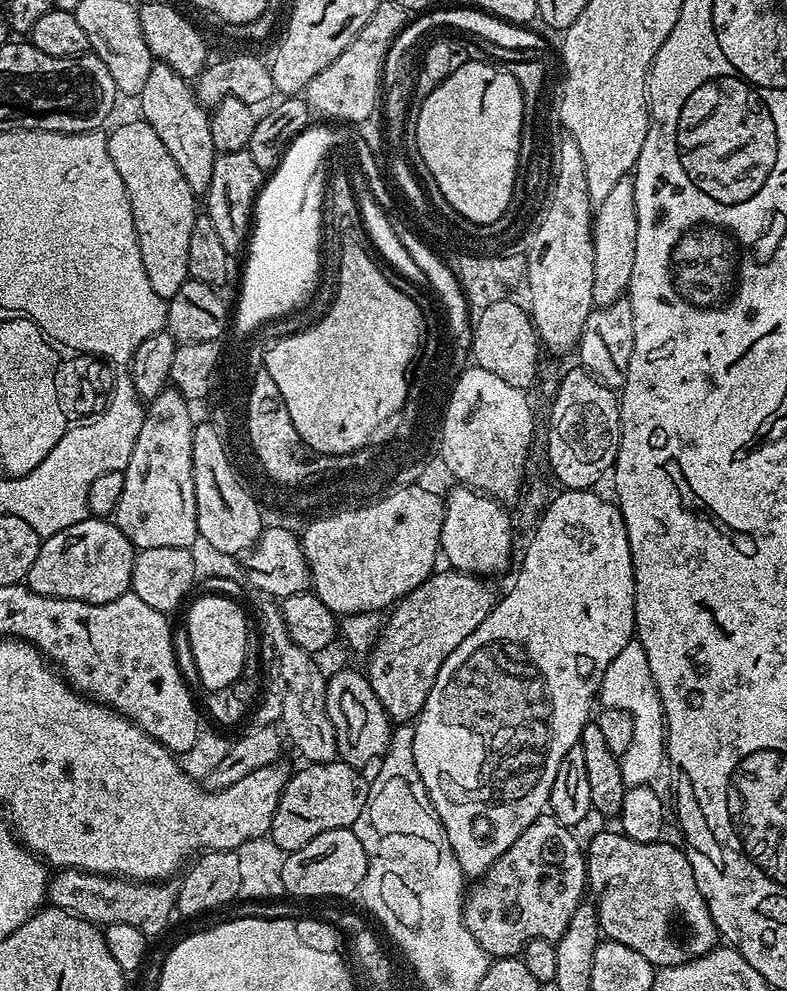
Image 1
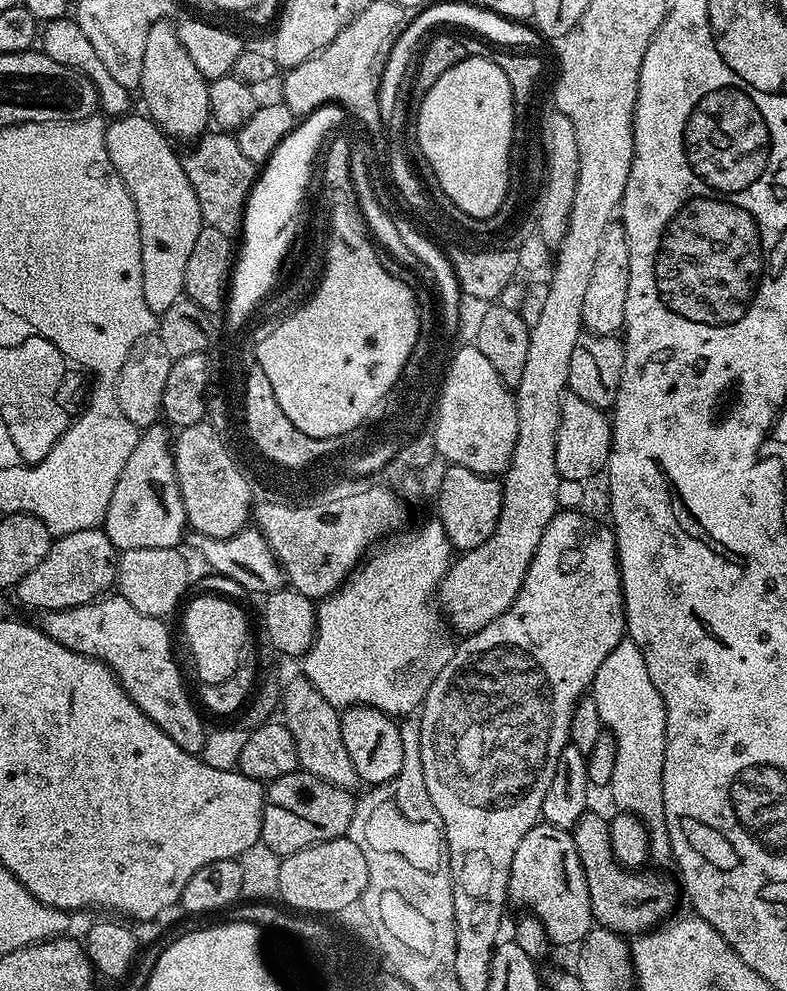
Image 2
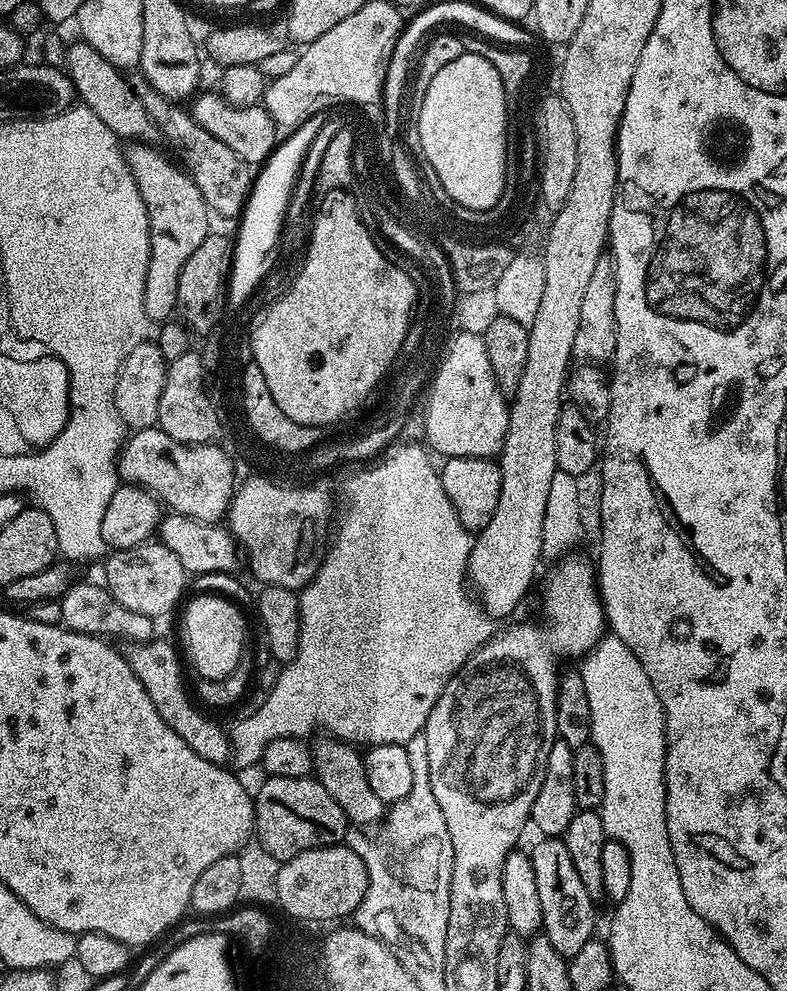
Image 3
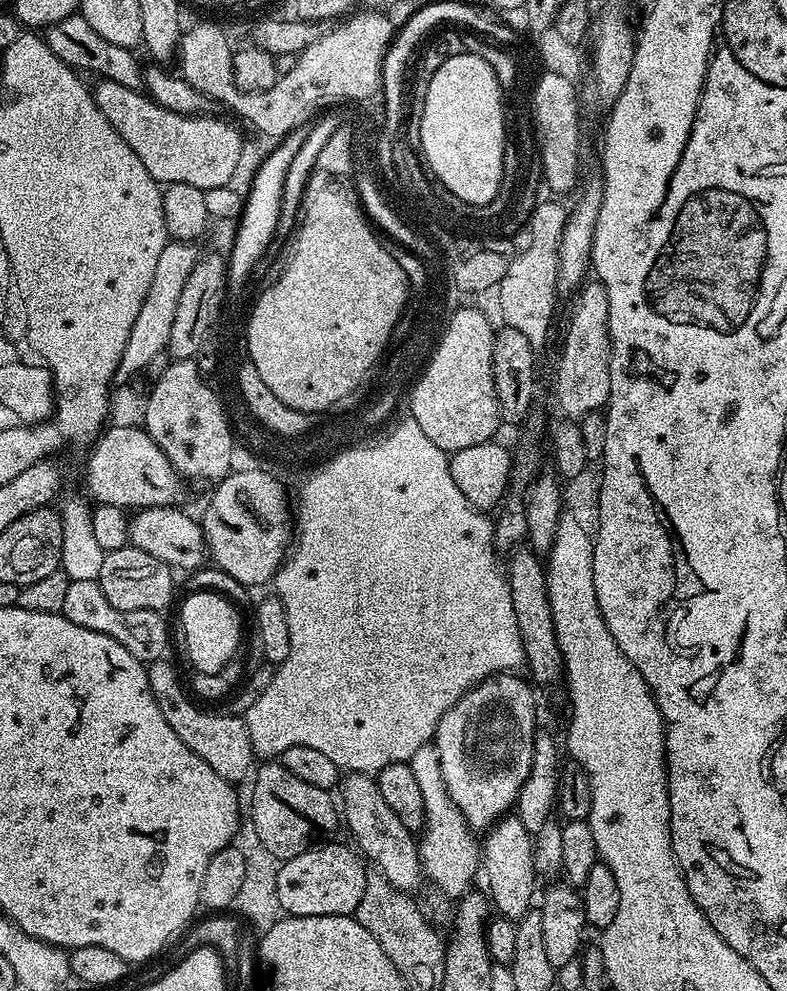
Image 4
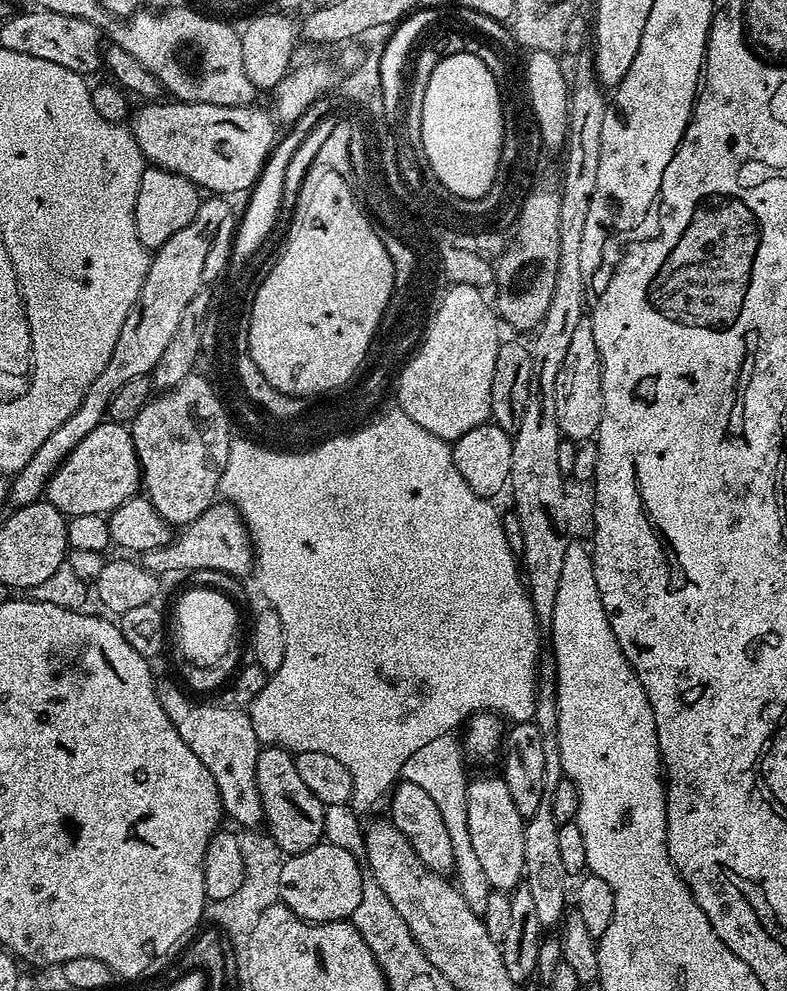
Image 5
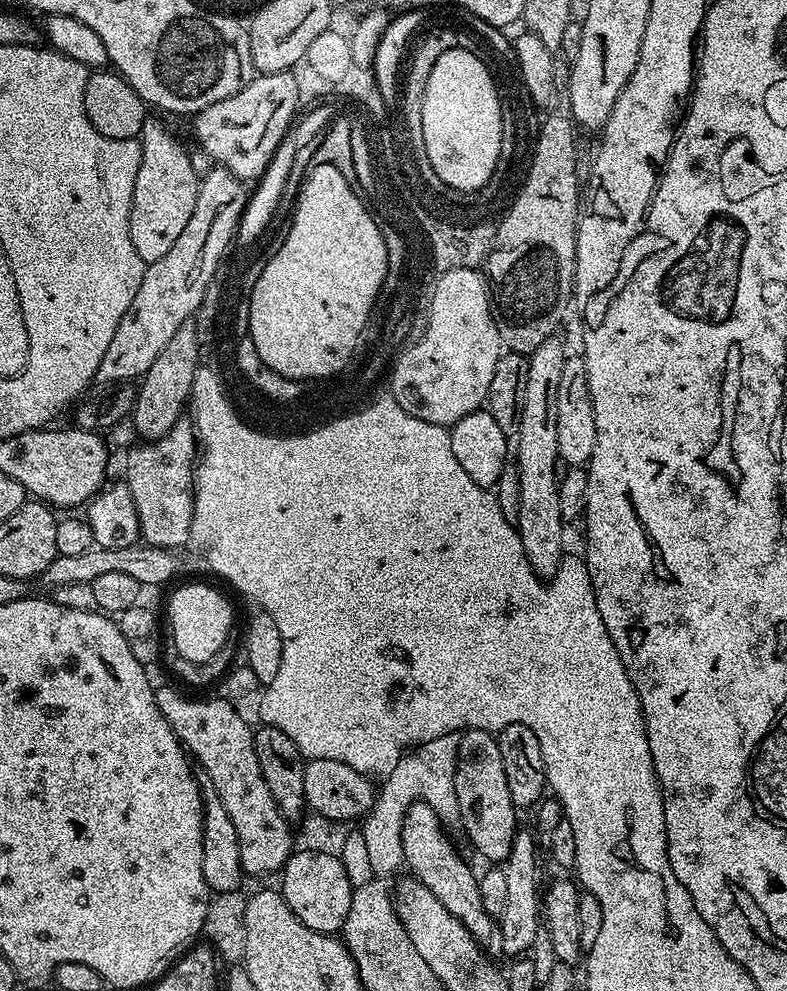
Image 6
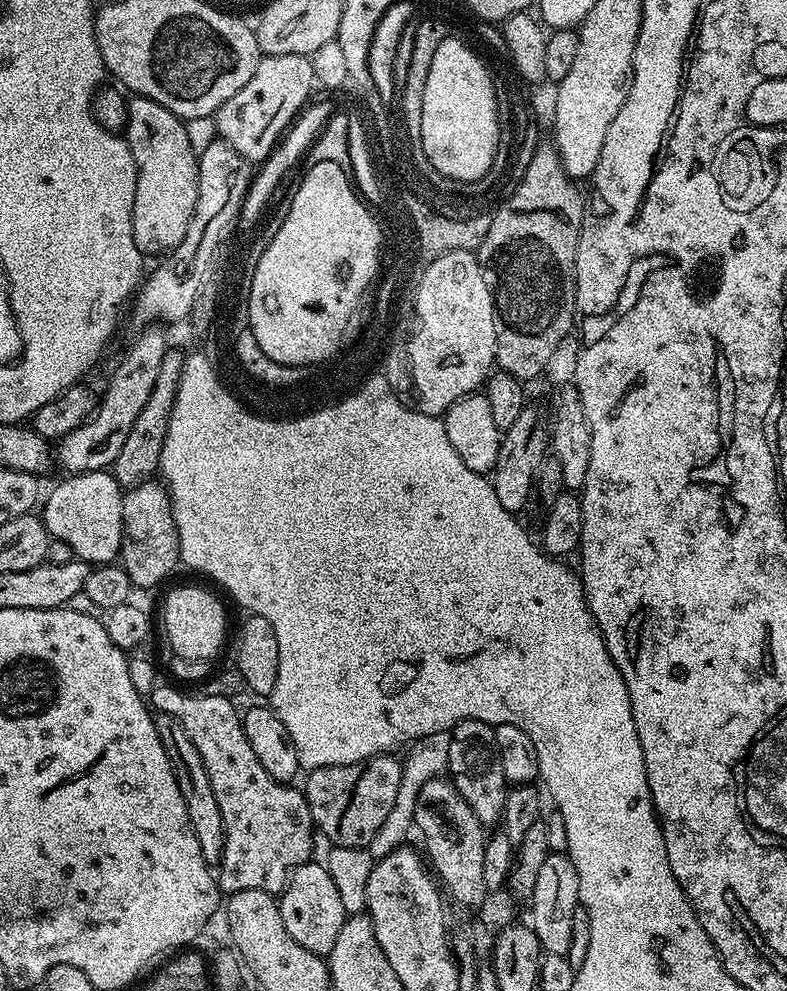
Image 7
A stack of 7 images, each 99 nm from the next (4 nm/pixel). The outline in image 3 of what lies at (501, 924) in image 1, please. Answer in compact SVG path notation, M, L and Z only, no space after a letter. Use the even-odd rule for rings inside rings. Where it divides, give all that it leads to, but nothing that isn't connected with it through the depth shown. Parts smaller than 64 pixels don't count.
M537 839L536 849L531 849L532 865L538 882L538 898L542 902L543 935L565 958L570 958L582 950L582 946L593 939L596 928L596 908L594 898L586 890L578 870L574 870L574 858L566 850L563 839Z

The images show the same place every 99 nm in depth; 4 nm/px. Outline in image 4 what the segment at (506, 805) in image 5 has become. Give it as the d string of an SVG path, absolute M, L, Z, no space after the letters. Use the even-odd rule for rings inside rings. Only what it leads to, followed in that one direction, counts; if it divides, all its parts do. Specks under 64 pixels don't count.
M515 814L505 815L483 833L482 880L488 883L486 895L491 907L496 908L505 920L517 921L533 907L532 895L536 892L538 875L534 864L533 833L522 826Z

